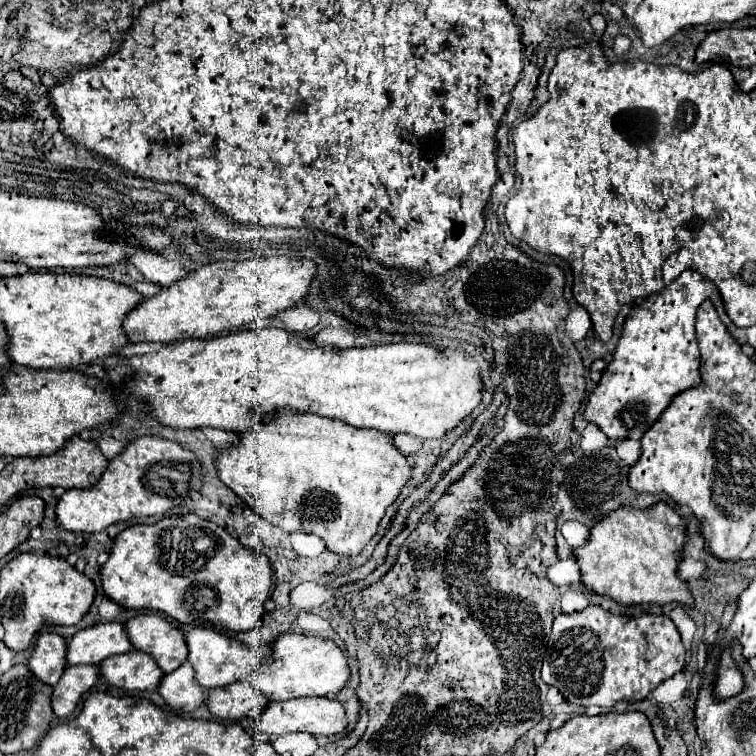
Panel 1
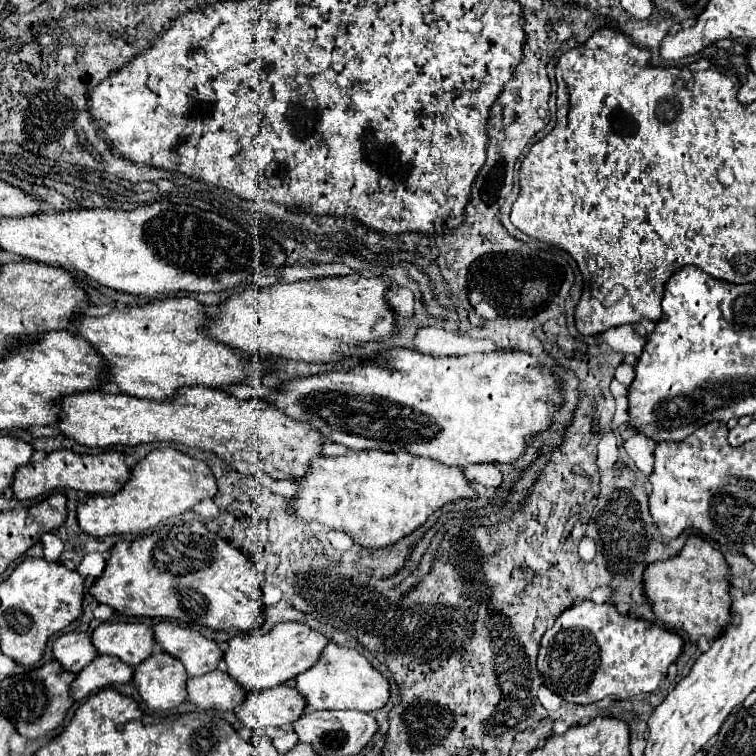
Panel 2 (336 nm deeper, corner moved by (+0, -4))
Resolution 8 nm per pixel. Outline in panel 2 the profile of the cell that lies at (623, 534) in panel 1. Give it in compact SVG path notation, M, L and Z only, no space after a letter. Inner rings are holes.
M696 535L688 537L676 559L648 565L644 573L644 591L658 621L666 627L684 629L690 643L696 643L700 637L708 637L712 641L734 621L730 613L732 597L728 595L728 563L720 551Z

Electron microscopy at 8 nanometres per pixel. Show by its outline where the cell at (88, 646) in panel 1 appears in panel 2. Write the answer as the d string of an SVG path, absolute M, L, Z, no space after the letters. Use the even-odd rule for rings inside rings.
M100 623L92 633L100 655L114 655L136 667L154 653L154 631L144 623Z

